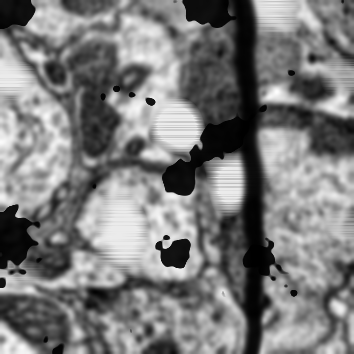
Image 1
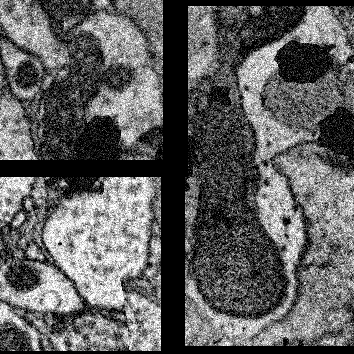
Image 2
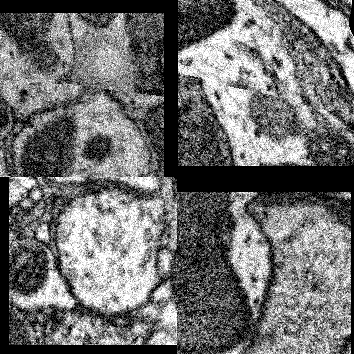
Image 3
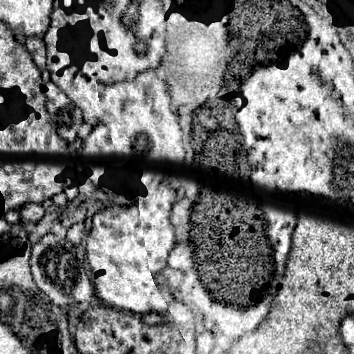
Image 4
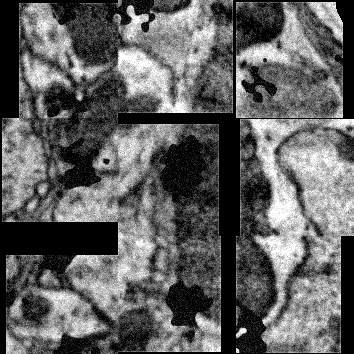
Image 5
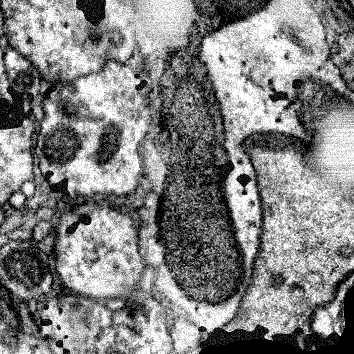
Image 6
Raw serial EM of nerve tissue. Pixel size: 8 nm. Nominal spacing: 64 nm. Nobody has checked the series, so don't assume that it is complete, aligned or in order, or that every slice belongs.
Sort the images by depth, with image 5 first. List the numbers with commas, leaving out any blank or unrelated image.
5, 2, 1, 3, 4, 6

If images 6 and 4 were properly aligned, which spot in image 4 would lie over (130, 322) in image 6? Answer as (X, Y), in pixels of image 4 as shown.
(164, 336)

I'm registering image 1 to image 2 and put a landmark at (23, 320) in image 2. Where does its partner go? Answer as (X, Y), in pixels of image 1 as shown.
(50, 299)

